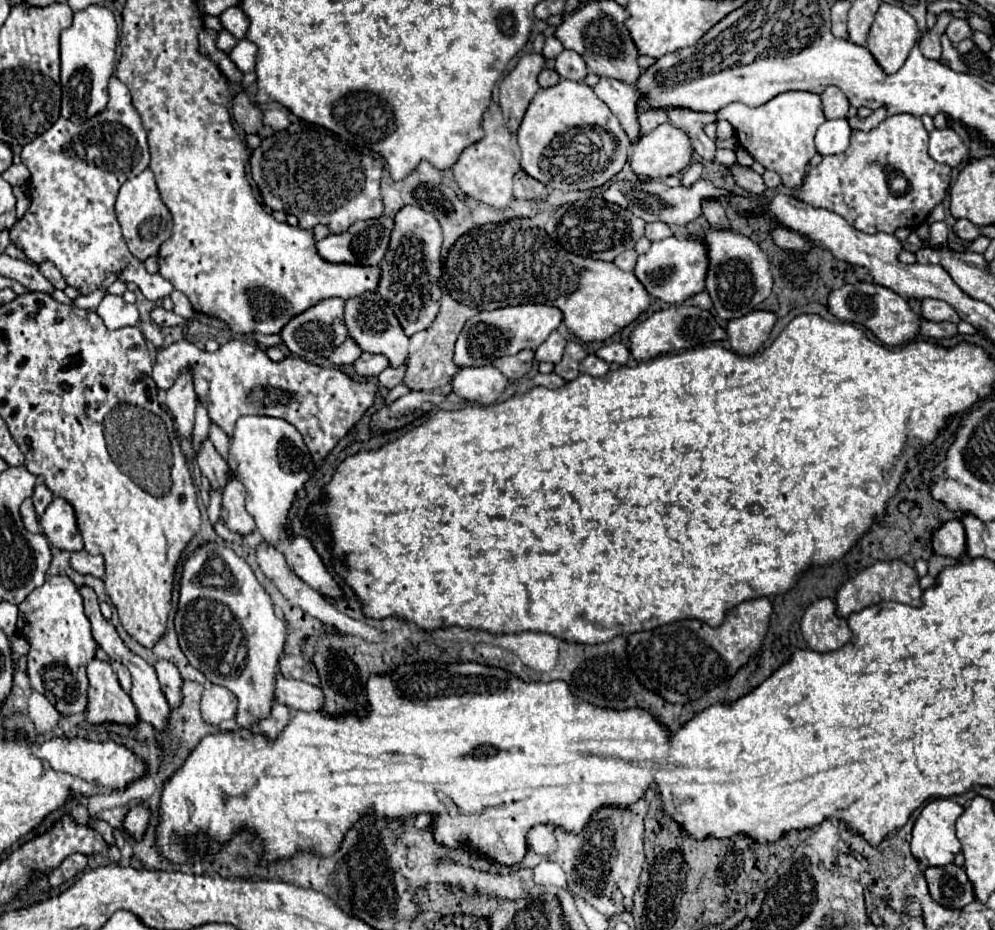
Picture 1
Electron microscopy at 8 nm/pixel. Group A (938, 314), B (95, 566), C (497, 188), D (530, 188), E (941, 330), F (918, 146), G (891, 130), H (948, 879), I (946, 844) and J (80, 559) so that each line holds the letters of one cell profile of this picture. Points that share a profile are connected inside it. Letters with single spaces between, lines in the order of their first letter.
A
B J
C
D
E
F G
H
I

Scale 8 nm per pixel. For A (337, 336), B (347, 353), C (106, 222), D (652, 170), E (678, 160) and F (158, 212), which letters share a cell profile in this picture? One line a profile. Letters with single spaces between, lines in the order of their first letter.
A
B
C
D E
F

